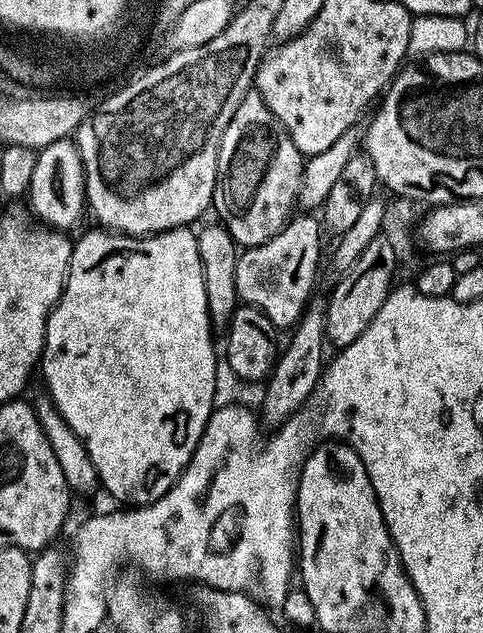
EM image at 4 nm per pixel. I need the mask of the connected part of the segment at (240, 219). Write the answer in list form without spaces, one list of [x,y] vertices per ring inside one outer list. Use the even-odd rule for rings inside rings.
[[[258,95],[244,97],[238,111],[234,111],[230,128],[222,135],[216,186],[211,203],[214,213],[216,209],[220,216],[217,217],[219,224],[228,229],[237,246],[251,247],[266,243],[282,232],[285,225],[292,220],[298,205],[305,160],[304,154],[298,151],[298,147],[294,147],[294,139],[290,139],[288,132],[280,126],[270,107],[266,107],[266,103]]]

